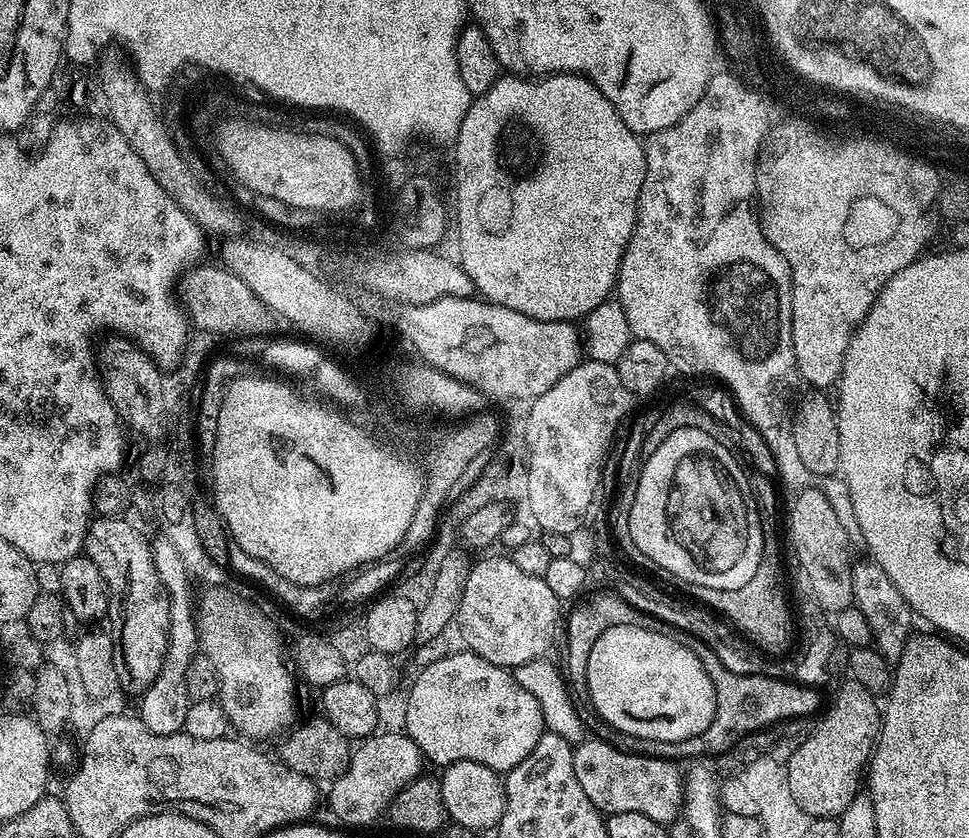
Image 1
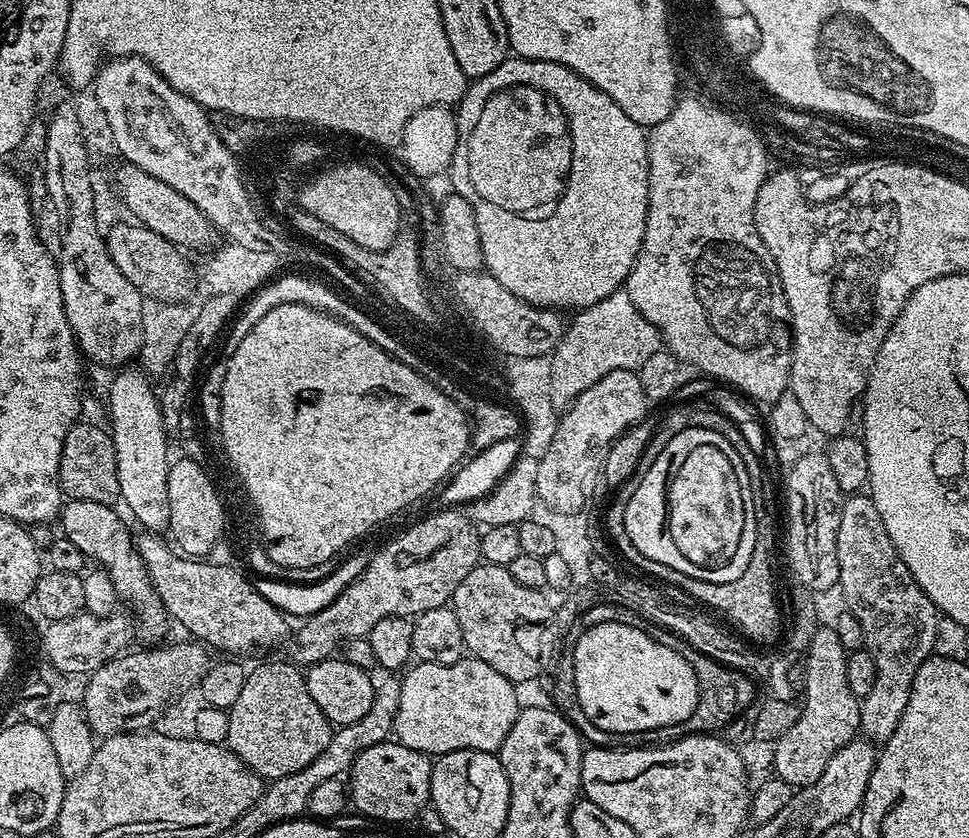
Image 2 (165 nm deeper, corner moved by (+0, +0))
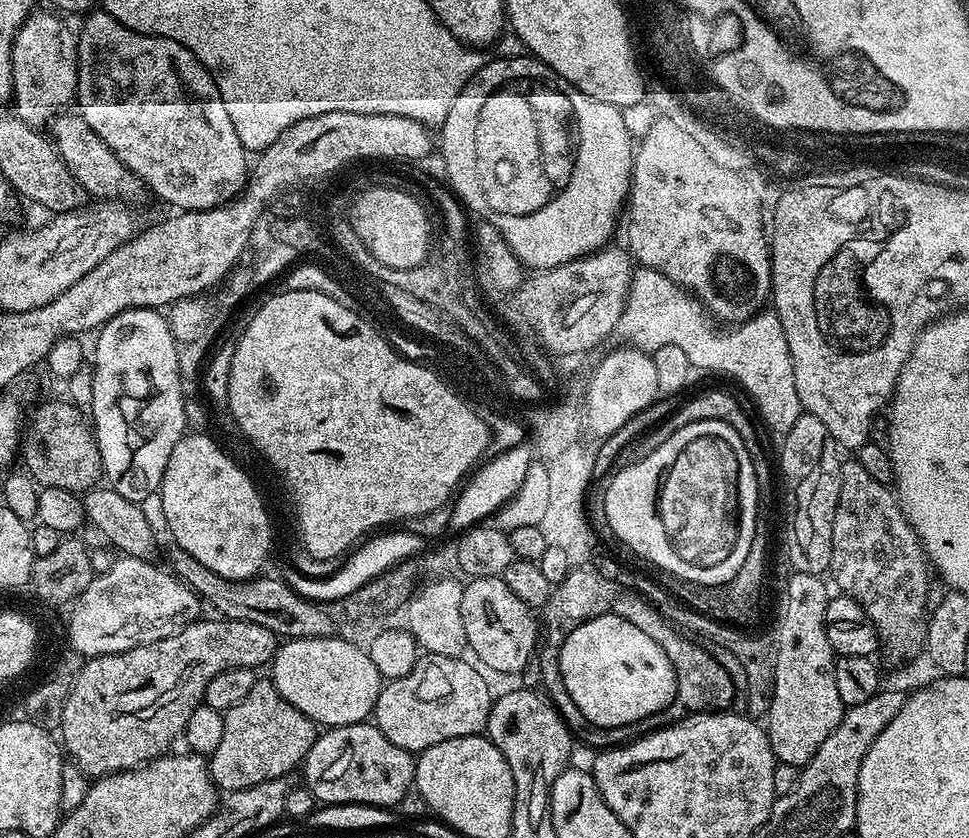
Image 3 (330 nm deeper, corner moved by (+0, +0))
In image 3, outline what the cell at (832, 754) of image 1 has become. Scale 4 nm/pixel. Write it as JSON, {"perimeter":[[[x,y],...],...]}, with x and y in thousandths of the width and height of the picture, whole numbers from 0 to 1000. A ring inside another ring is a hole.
{"perimeter":[[[817,683],[814,689],[814,692],[808,693],[807,697],[809,711],[803,716],[805,727],[801,730],[801,743],[799,743],[803,797],[798,816],[798,833],[791,853],[791,872],[802,908],[827,918],[836,909],[836,905],[840,905],[840,900],[844,900],[844,890],[848,890],[848,885],[857,881],[857,876],[870,857],[873,842],[869,833],[865,833],[865,819],[861,814],[865,784],[857,771],[857,761],[850,760],[852,742],[848,710],[857,703],[856,698],[849,696],[846,687],[837,687],[831,683]]]}

